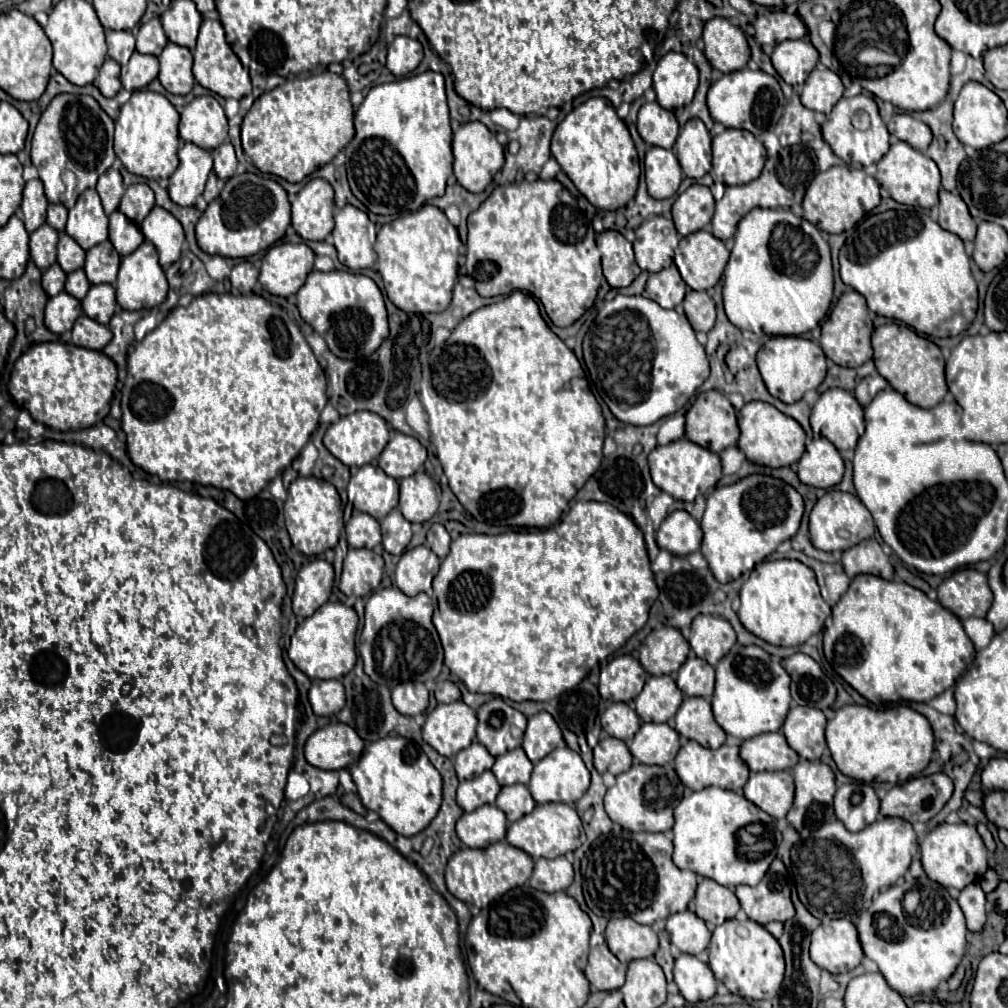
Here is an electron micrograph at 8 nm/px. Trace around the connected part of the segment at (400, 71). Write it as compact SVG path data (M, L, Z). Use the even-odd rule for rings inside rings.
M396 36L396 40L388 46L388 60L386 68L394 76L406 76L418 68L422 62L422 46L418 40L412 40L408 36Z

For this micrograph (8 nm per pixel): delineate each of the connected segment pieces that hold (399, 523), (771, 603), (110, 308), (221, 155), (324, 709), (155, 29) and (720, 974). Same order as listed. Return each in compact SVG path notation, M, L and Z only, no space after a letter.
M392 510L382 522L382 546L386 552L394 554L394 556L400 556L410 538L412 538L412 526L410 522L398 512L398 510Z
M770 560L770 562L758 564L752 570L750 578L744 582L740 590L740 600L742 600L742 606L738 610L738 618L744 624L744 628L748 628L748 632L752 632L754 636L760 636L764 642L772 646L800 646L812 634L818 634L826 620L816 576L808 566L804 566L798 560Z
M110 284L90 286L86 298L82 300L84 314L100 324L108 324L108 320L114 314L114 306L116 306L116 296L114 296L114 286Z
M224 142L220 148L212 150L212 158L214 158L214 172L216 176L220 176L222 180L228 180L234 176L236 172L236 156L234 156L234 148L230 142Z
M312 680L308 700L316 716L332 716L344 708L344 686L340 680Z
M152 18L140 26L140 30L136 34L136 50L140 54L160 56L160 52L164 50L166 44L168 44L168 38L166 38L164 28L158 18Z
M728 920L712 932L712 940L708 946L710 968L714 976L724 982L724 986L742 998L764 1000L776 996L784 978L784 958L778 940L760 924L748 920L748 934L738 934L738 922Z

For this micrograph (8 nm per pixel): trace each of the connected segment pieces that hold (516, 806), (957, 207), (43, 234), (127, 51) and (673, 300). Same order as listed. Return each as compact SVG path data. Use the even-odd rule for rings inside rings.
M512 784L512 786L502 788L500 796L496 798L496 806L506 814L508 822L512 824L528 816L528 812L534 810L536 802L524 784Z
M940 190L940 214L938 214L938 224L960 236L964 242L972 242L976 236L976 222L968 212L968 206L964 200L956 194L950 194L948 190Z
M42 224L30 234L30 256L40 270L46 270L56 262L56 244L58 232L48 224Z
M106 30L106 44L108 44L108 56L116 60L120 66L128 64L132 52L134 52L134 36L128 30Z
M672 264L670 268L664 268L662 272L648 276L644 296L660 304L662 308L676 308L684 300L686 288L688 286L680 278L678 268Z

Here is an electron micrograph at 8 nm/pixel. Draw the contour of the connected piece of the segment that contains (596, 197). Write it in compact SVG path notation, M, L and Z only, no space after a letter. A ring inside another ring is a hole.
M590 98L556 126L552 136L552 156L578 192L598 210L618 210L636 196L640 178L638 154L626 124L616 116L614 106L606 98Z

